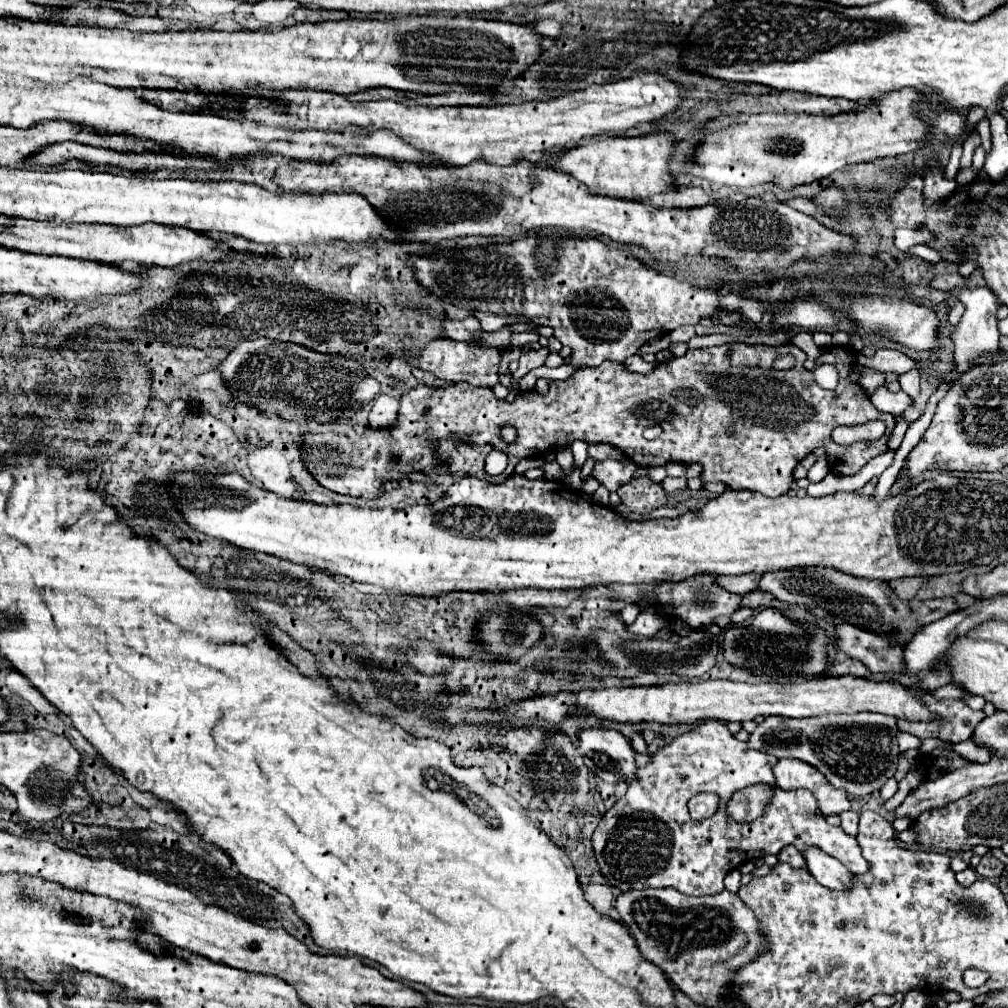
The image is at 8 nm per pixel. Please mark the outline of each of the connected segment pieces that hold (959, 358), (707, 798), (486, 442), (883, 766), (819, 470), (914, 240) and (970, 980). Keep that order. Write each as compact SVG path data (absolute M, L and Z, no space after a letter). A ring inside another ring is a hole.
M964 287L962 291L956 291L956 297L962 301L964 309L966 309L960 323L954 327L954 333L952 333L954 353L956 353L956 371L958 371L958 375L962 375L968 369L972 369L972 365L968 363L972 357L976 357L984 351L1000 349L1000 345L998 345L1000 333L998 333L998 317L996 317L1000 301L994 295L994 291L990 291L990 287L974 287L974 289Z
M698 793L690 799L688 807L690 807L690 815L694 819L704 819L704 817L710 817L716 813L718 809L718 795L710 795L710 793Z
M728 343L720 347L708 347L708 349L688 349L684 357L670 357L664 363L658 363L654 371L642 375L642 373L630 373L620 363L602 363L600 367L582 367L576 369L572 377L564 381L552 381L550 391L546 395L530 391L520 391L512 403L496 399L492 389L474 387L468 383L454 383L448 387L428 387L418 385L404 393L400 397L400 411L394 425L388 429L368 429L358 443L354 443L350 437L340 433L304 433L302 435L302 461L312 477L318 475L342 475L344 467L350 463L340 457L346 449L368 449L372 451L374 459L382 459L386 465L388 481L404 481L410 479L412 473L422 473L428 469L434 469L436 465L448 465L450 473L464 471L472 477L484 479L488 483L502 483L504 477L510 477L514 473L514 467L520 459L526 457L542 457L550 451L570 449L570 445L580 439L588 445L606 443L612 447L618 447L626 453L626 457L636 463L638 467L656 467L666 463L698 463L702 465L702 483L710 481L722 481L730 489L748 489L758 491L766 497L778 497L782 493L788 493L792 485L792 469L812 451L824 449L828 457L830 471L840 475L854 475L858 473L872 457L886 451L886 441L896 425L894 415L880 413L868 399L868 395L862 391L860 385L852 385L846 381L846 377L852 371L856 355L848 351L846 347L828 347L822 351L822 355L814 361L814 365L830 363L838 369L838 385L836 389L828 391L822 389L816 381L812 371L806 365L800 365L796 369L786 371L774 371L772 363L776 355L794 355L804 357L804 351L800 351L794 343L786 343L780 347L770 345L744 345L744 343ZM880 419L886 423L886 433L878 441L866 441L866 443L852 443L852 445L836 445L830 439L830 433L834 427L840 425L862 425L868 421ZM500 423L510 423L518 429L518 439L510 445L506 445L500 439ZM646 427L662 427L662 435L648 441L642 437L642 431ZM726 427L734 427L734 435L726 433ZM490 451L504 451L508 455L508 467L502 475L492 477L484 471L484 459Z
M880 713L820 715L806 719L782 719L772 715L752 731L748 745L750 749L766 751L778 759L800 759L816 767L834 787L864 797L880 791L886 779L896 773L900 753L896 733L896 719Z
M820 455L820 457L818 457L818 461L814 463L814 467L808 471L808 481L820 481L826 473L828 473L826 457L824 457L824 455Z
M896 229L896 239L894 239L894 245L900 249L900 251L908 251L912 245L918 245L918 243L926 243L928 239L932 239L932 233L926 231L926 229Z
M966 969L964 971L964 983L968 987L980 987L989 978L989 974L984 971L978 971L978 969Z

